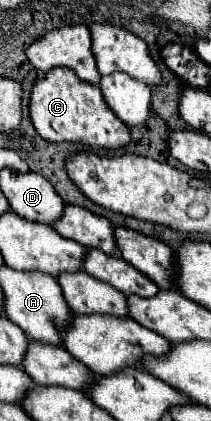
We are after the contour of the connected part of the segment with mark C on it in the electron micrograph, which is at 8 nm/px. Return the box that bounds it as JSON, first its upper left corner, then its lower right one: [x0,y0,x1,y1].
[29,70,129,150]

